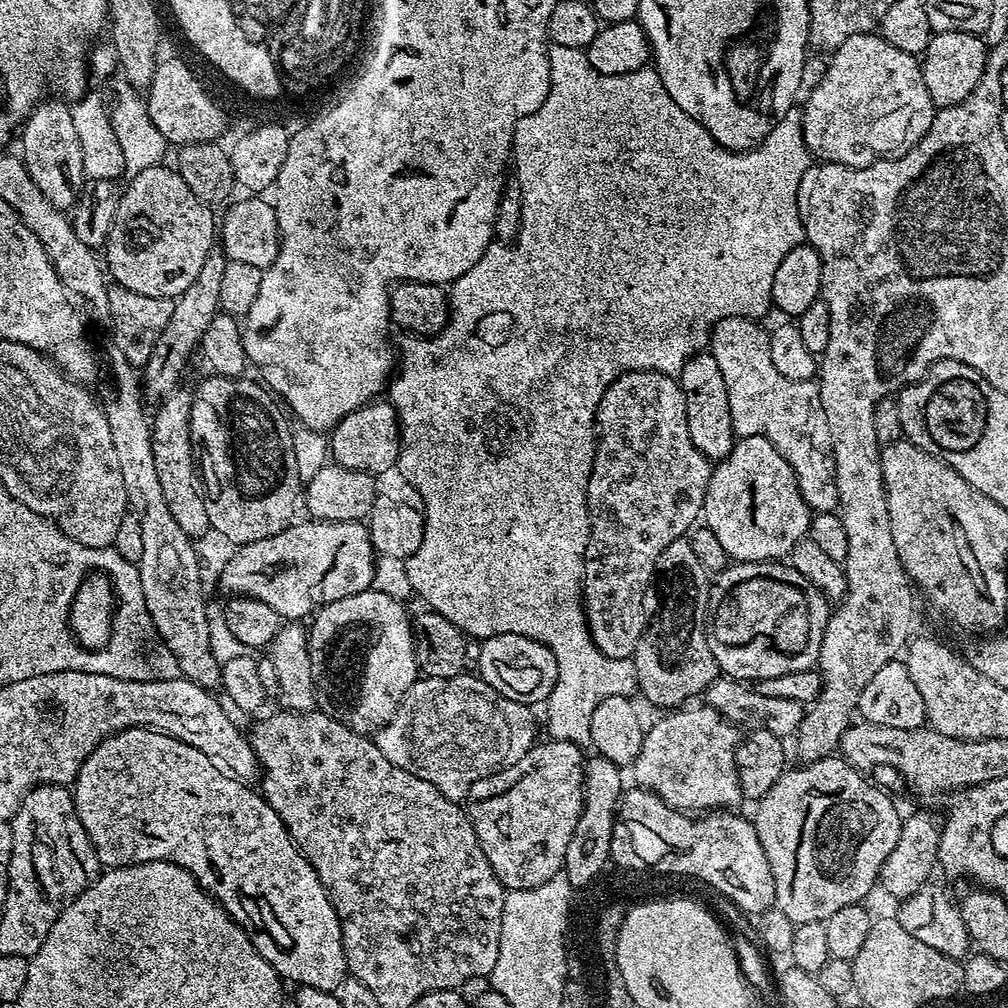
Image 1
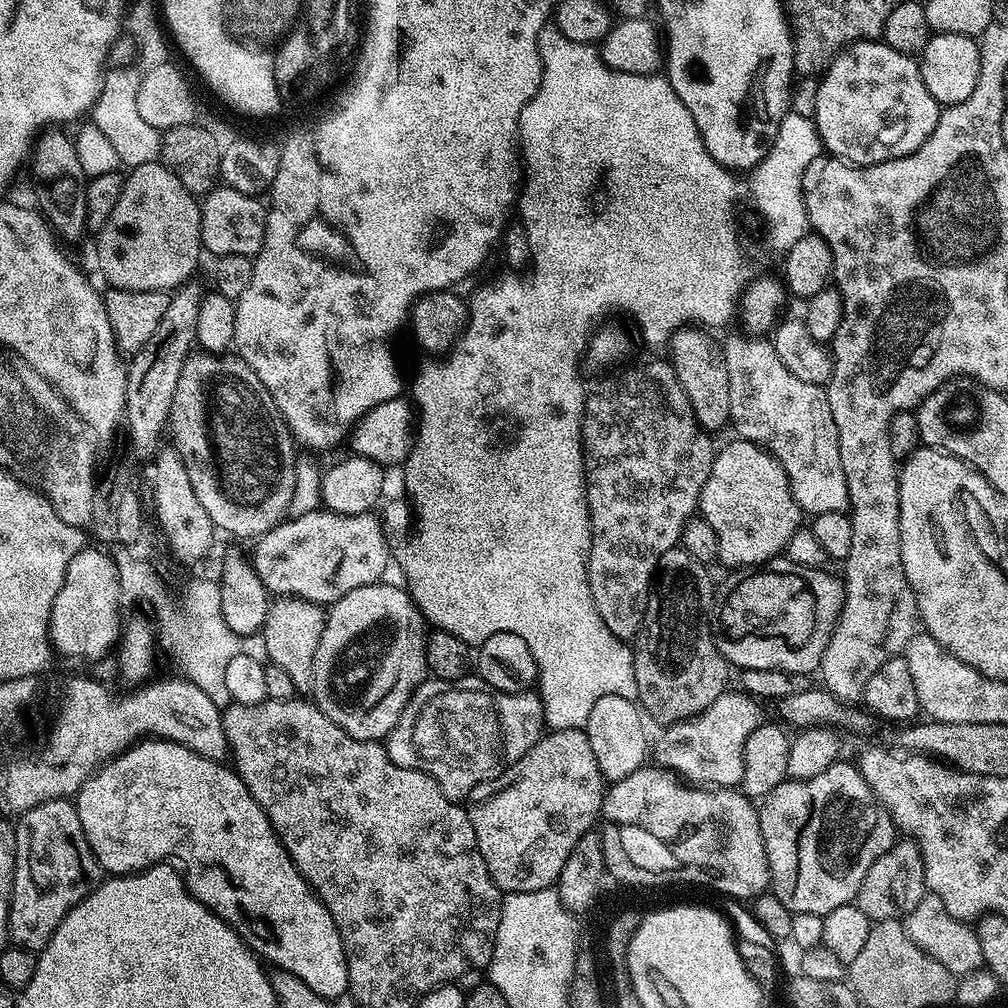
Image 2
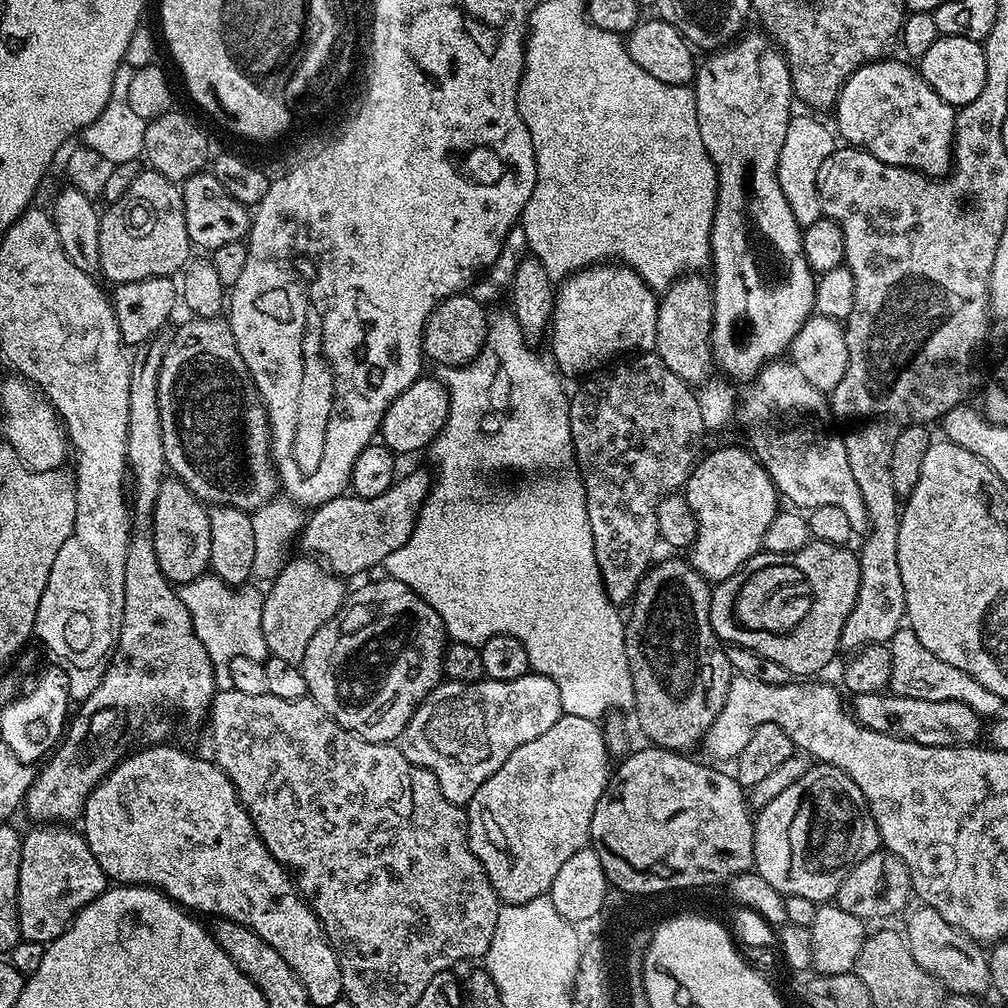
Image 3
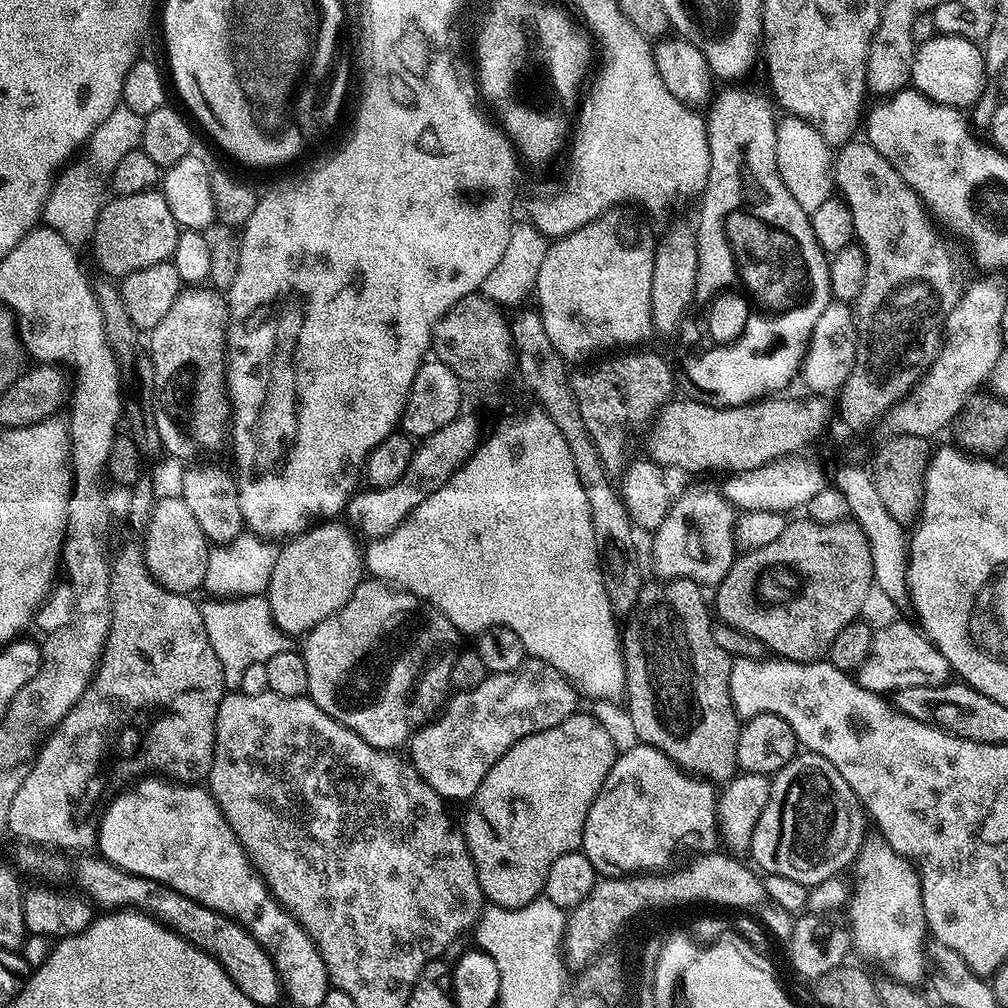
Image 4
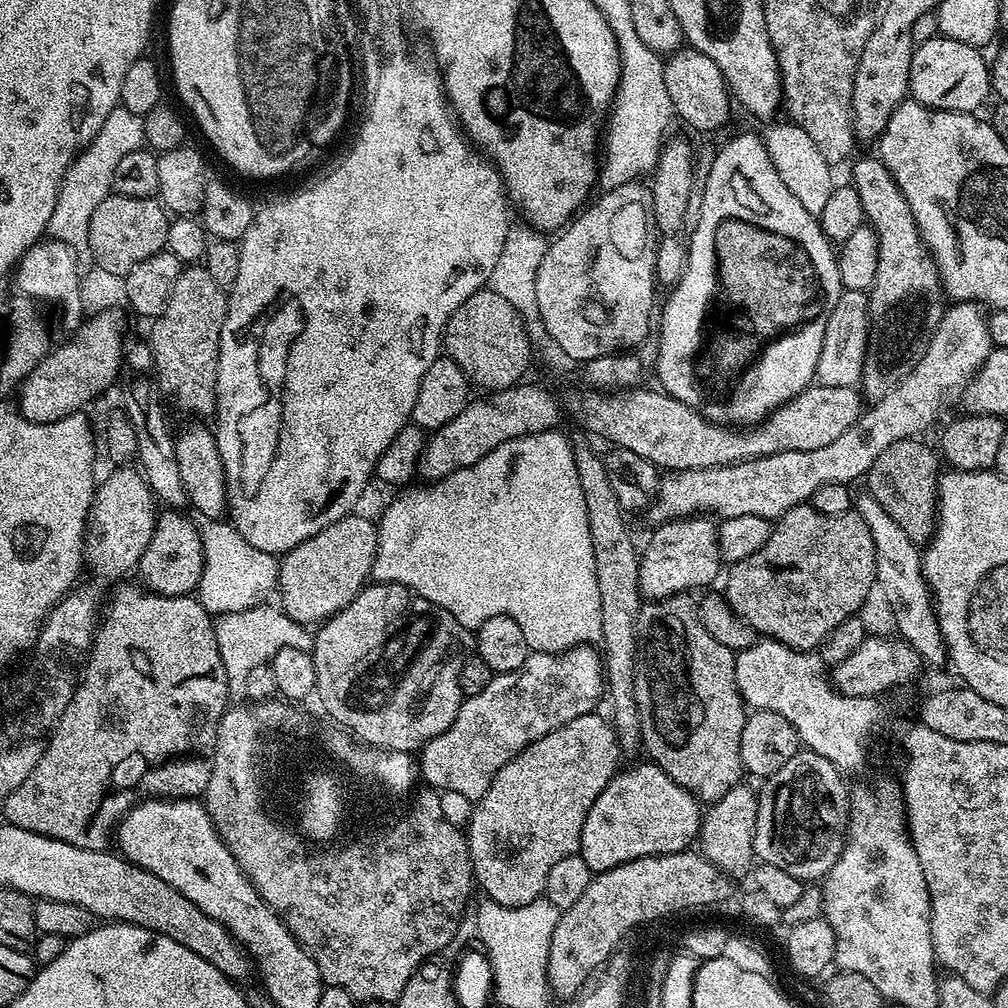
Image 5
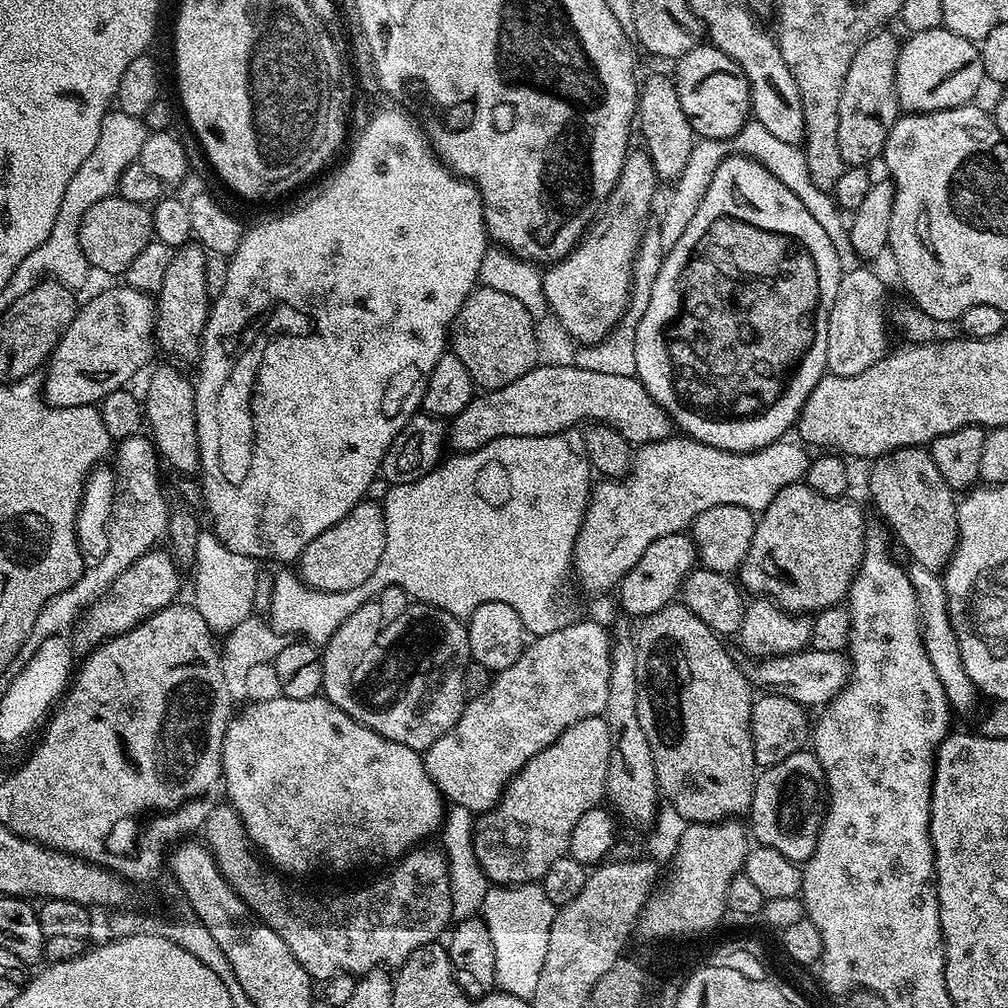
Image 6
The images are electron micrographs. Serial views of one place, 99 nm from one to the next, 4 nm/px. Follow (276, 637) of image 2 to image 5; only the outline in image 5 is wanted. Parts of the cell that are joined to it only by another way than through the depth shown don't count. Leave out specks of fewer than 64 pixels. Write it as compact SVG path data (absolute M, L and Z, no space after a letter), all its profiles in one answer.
M353 514L351 516L344 516L338 522L334 522L325 528L322 533L322 541L324 540L324 545L321 546L320 552L312 552L312 546L314 546L312 540L304 540L298 546L294 546L289 552L285 552L282 559L279 561L279 579L278 579L278 594L280 592L280 601L278 601L279 607L284 611L287 616L291 618L294 622L303 624L305 626L316 626L321 622L328 619L329 616L333 616L335 612L340 612L353 598L357 595L360 589L369 583L370 577L372 575L372 564L376 560L376 548L380 545L380 534L375 523L372 524L364 516L359 516L359 514Z

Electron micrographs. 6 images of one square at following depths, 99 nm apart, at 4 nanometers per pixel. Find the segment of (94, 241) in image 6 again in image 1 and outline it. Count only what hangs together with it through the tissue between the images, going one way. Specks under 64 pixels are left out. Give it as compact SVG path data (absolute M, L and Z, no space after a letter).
M163 163L152 165L133 175L128 180L129 184L122 188L108 241L102 249L102 260L106 265L107 275L119 287L134 290L134 294L147 294L149 298L172 300L186 291L194 278L198 278L198 273L202 271L202 262L206 262L217 243L218 220L215 215L212 217L213 209L209 205L194 198L190 186L182 182L175 167L164 167Z

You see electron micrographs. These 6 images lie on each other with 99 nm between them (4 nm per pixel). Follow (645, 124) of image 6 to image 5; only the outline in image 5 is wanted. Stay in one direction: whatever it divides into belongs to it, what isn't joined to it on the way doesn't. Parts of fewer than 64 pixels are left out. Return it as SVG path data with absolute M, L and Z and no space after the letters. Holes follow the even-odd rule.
M665 139L660 157L650 176L650 187L654 198L654 218L656 227L663 235L656 245L656 279L661 285L675 285L688 265L688 245L685 237L672 236L675 232L685 231L684 219L690 194L694 191L694 152L684 140ZM664 232L668 236L664 236Z

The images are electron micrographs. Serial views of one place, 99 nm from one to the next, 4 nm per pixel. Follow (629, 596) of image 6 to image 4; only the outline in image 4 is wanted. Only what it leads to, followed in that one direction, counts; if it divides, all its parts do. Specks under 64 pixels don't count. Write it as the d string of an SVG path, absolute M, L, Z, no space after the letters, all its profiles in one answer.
M692 484L681 496L679 493L675 497L668 524L654 532L656 541L652 544L652 556L656 559L656 568L660 571L657 573L661 577L692 580L701 586L715 586L726 578L726 574L738 560L738 516L736 518L737 509L733 501L725 493L724 496L708 484Z

